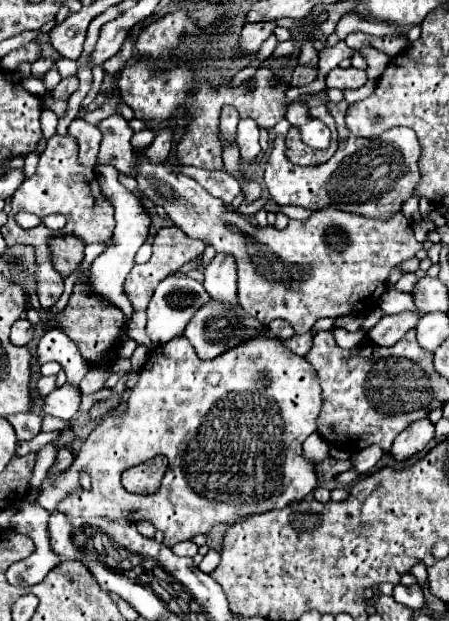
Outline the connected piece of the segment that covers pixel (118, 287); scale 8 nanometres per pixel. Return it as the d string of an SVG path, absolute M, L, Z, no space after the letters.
M96 165L96 175L100 179L102 193L112 201L112 205L116 209L116 227L114 227L114 235L112 235L112 245L100 257L96 257L96 261L90 267L90 275L92 275L90 285L92 285L92 291L96 295L100 295L102 299L106 299L106 301L114 303L116 307L120 307L124 311L124 315L128 317L120 332L120 339L118 339L118 343L122 343L127 338L128 325L132 319L132 303L124 295L124 279L128 277L128 273L134 267L136 251L148 239L148 229L150 229L152 219L150 219L150 213L144 209L140 197L134 195L132 191L128 191L124 185L120 185L120 181L116 179L116 169L112 165Z

